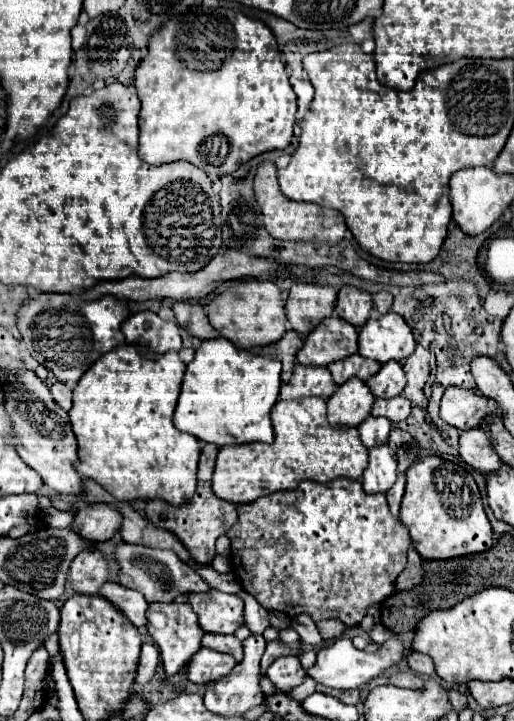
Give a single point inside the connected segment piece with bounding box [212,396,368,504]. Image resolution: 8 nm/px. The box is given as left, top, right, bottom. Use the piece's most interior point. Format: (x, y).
(306, 447)

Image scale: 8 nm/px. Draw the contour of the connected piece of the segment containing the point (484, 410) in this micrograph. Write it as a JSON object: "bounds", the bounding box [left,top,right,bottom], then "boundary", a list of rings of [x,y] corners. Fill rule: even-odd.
{"bounds":[440,386,498,432],"boundary":[[[450,386],[440,402],[440,418],[462,432],[480,428],[492,414],[498,414],[498,404],[494,400],[456,386]]]}

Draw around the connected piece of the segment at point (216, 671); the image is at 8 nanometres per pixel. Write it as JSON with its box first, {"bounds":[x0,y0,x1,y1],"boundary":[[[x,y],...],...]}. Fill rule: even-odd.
{"bounds":[186,648,236,684],"boundary":[[[200,648],[198,654],[188,662],[186,674],[188,680],[194,684],[206,684],[210,680],[218,680],[226,676],[234,668],[236,660],[230,658],[230,654],[222,654],[210,648]]]}

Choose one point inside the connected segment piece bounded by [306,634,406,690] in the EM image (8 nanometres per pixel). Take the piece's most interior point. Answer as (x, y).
(341, 666)

